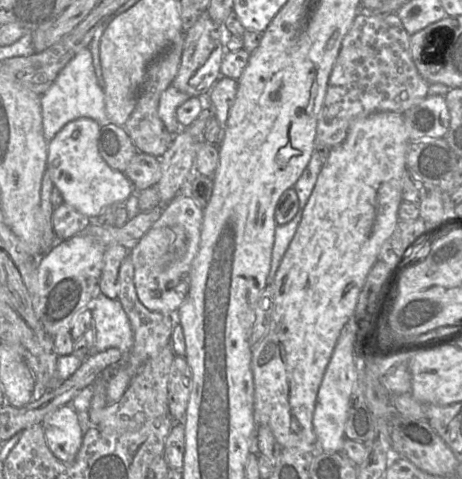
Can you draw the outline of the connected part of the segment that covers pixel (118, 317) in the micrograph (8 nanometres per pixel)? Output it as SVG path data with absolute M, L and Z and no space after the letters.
M96 293L87 308L92 312L91 327L95 328L95 353L113 347L128 355L134 344L134 335L120 301Z

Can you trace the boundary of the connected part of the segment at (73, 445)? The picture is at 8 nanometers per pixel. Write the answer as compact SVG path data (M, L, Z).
M64 405L49 414L41 425L53 455L62 462L73 462L84 437L78 412L70 405Z

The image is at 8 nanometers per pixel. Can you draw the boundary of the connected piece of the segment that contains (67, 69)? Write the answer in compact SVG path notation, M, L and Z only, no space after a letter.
M89 47L75 55L62 69L49 89L41 96L42 126L45 139L50 142L69 122L89 118L100 126L110 121L105 109L105 95L100 87Z

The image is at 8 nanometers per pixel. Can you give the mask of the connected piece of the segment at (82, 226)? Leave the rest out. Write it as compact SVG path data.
M64 203L54 209L51 222L56 240L66 241L83 233L92 224L92 219Z

